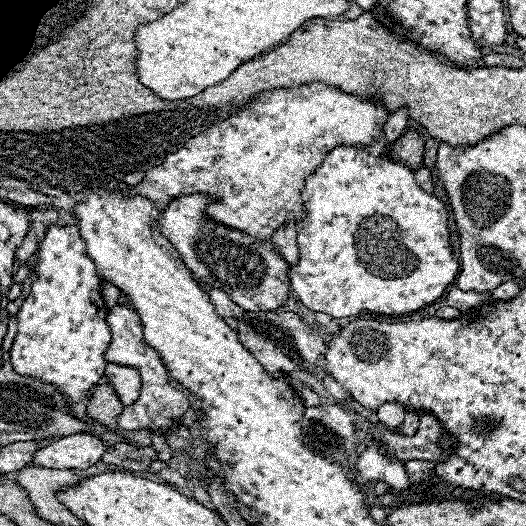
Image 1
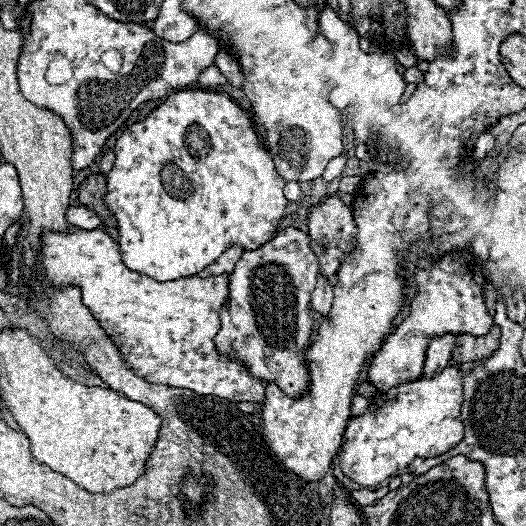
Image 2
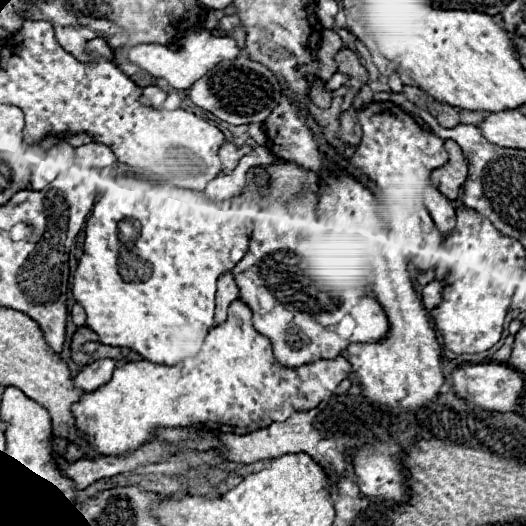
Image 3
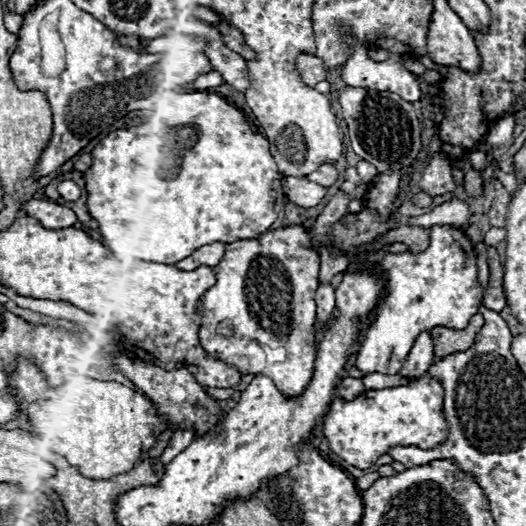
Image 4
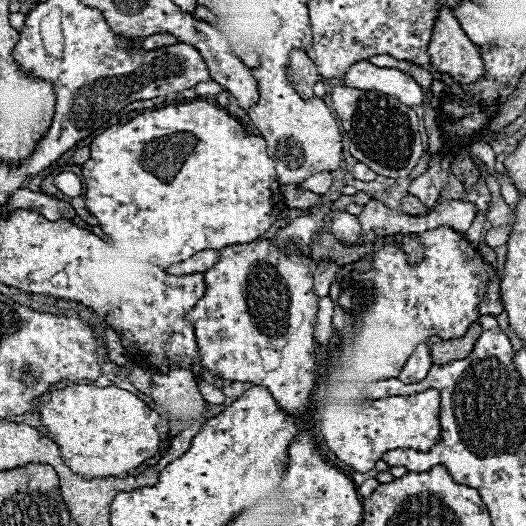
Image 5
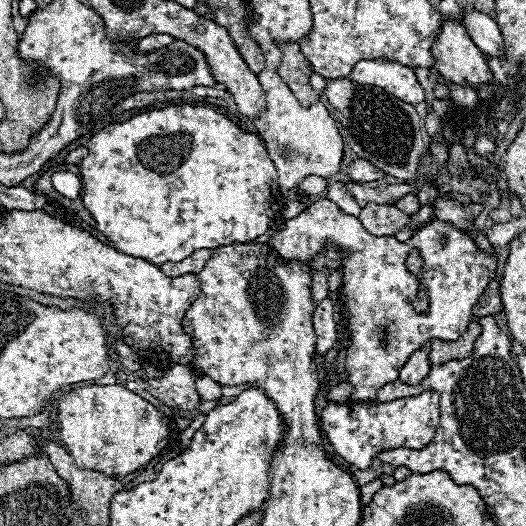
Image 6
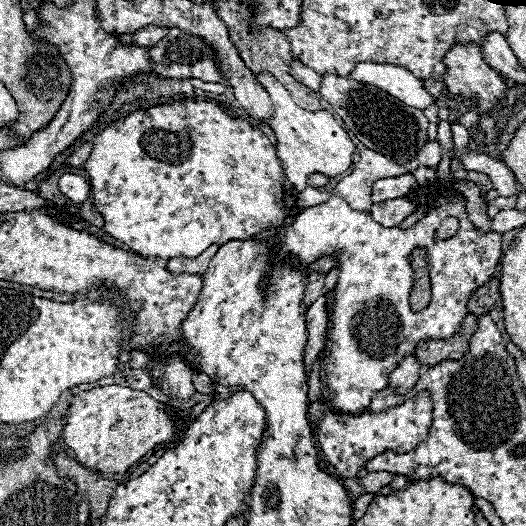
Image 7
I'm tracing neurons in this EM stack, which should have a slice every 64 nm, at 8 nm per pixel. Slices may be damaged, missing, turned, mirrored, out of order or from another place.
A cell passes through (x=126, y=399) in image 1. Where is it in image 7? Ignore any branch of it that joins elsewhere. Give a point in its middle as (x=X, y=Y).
(x=405, y=377)

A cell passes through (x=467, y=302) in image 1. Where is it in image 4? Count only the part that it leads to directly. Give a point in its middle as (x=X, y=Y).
(x=212, y=80)

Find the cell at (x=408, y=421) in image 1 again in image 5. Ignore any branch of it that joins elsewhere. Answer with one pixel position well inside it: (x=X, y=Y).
(x=302, y=72)

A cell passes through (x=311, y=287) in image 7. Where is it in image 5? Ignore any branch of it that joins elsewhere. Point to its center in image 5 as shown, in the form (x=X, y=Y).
(x=323, y=280)

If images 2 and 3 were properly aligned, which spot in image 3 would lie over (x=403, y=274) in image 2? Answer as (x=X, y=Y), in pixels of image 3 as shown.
(x=357, y=167)

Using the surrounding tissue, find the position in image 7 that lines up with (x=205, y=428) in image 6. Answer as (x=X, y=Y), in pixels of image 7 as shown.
(x=201, y=421)

